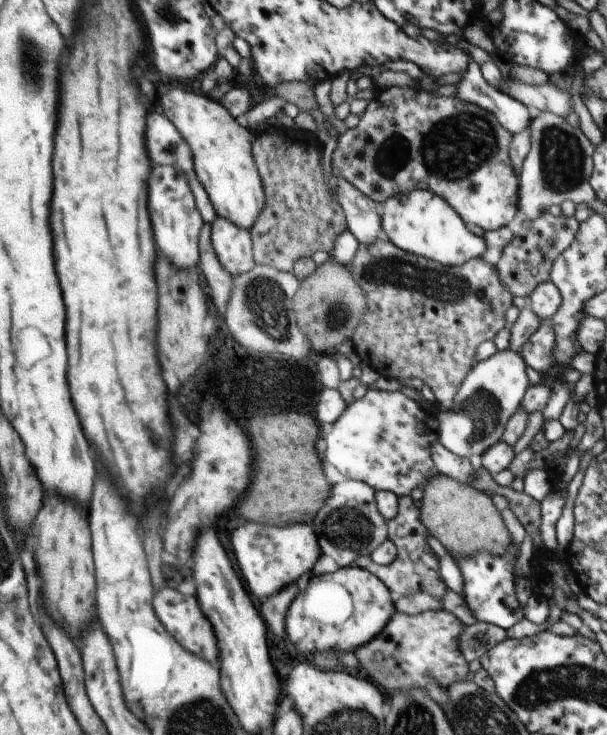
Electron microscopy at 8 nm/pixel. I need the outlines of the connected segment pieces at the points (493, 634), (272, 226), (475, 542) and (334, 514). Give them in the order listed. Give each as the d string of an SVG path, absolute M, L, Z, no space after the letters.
M477 621L472 626L464 626L459 637L459 650L470 663L479 660L488 650L507 638L507 632L501 627Z
M264 123L254 132L252 154L259 171L260 184L264 188L264 210L249 230L254 242L255 264L268 265L280 271L292 271L294 262L302 257L310 257L317 250L329 255L333 253L336 238L347 228L346 217L337 201L337 193L332 192L324 180L322 170L322 144L312 132L300 131L298 128L280 128L280 124Z
M442 473L434 476L424 486L423 492L420 520L429 534L452 554L454 560L477 551L487 551L493 555L508 552L508 546L512 544L511 534L503 522L501 512L486 493Z
M347 479L332 485L330 496L314 516L312 530L322 553L334 558L340 567L354 566L356 558L370 556L388 539L388 524L378 512L376 491L365 482Z

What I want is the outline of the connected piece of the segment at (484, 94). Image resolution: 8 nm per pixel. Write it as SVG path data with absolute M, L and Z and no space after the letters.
M470 62L458 83L455 97L489 111L512 136L522 133L531 123L528 108L498 87L492 87L481 74L482 66Z

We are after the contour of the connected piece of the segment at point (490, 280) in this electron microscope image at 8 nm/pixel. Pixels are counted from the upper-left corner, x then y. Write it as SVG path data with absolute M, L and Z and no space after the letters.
M381 235L372 244L359 244L352 268L353 279L367 298L367 310L352 338L361 362L386 377L402 376L400 372L406 372L406 378L416 376L431 388L440 408L454 406L456 392L476 364L478 346L493 341L504 330L506 310L513 304L514 296L500 283L495 266L477 257L460 267L445 267L434 260L404 252Z

